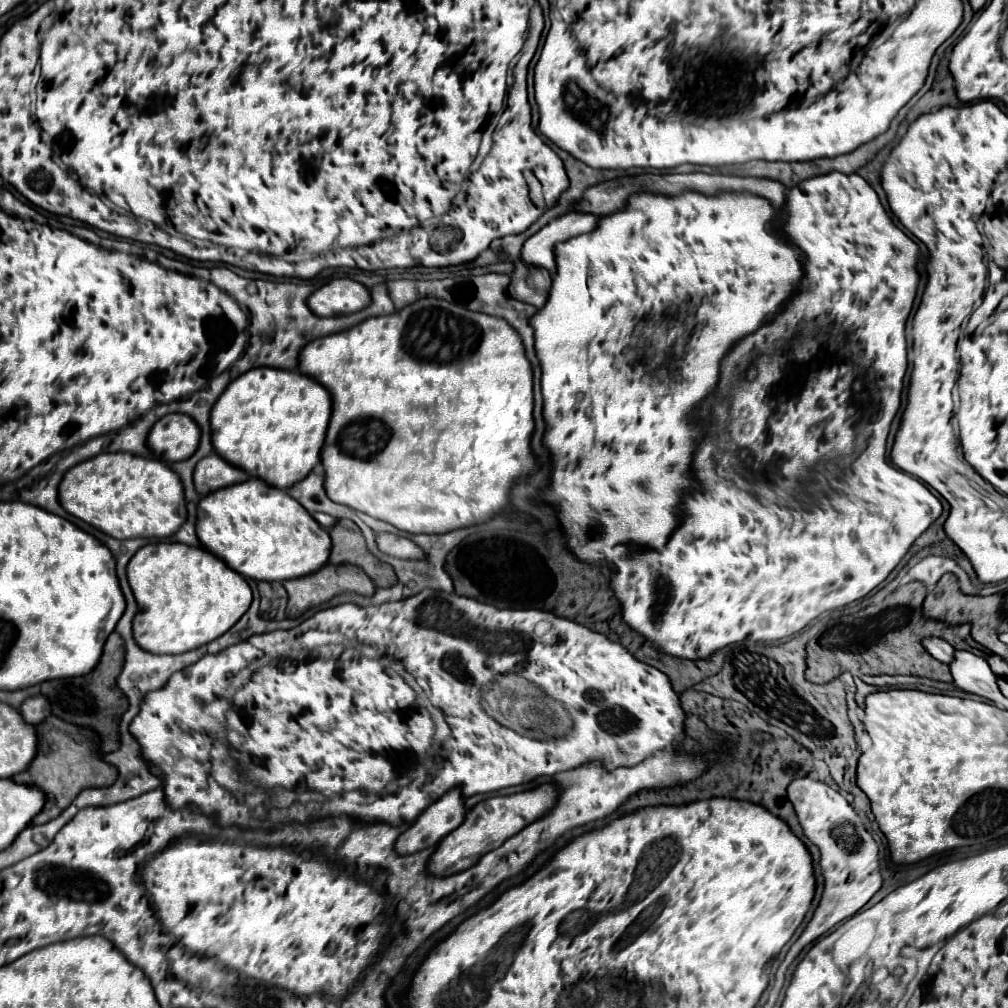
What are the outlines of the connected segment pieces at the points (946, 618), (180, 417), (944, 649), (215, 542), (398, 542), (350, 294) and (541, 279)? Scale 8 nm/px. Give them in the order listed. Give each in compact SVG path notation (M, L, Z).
M943 574L943 578L937 582L935 590L927 594L925 598L925 604L923 604L923 616L929 618L929 620L937 620L937 622L945 622L945 624L953 624L953 626L959 626L959 624L967 624L971 622L971 630L973 630L973 638L977 638L977 642L981 646L985 646L987 650L999 654L1001 658L1005 658L1005 650L1001 650L1001 642L997 642L997 636L989 636L989 628L987 626L981 626L983 620L991 620L993 614L999 612L1001 608L1001 602L1003 602L1003 596L1001 594L995 594L995 596L967 596L959 590L959 582L953 574Z
M167 414L155 422L147 444L153 454L167 464L187 460L199 448L199 424L187 414Z
M935 638L923 640L923 642L925 642L927 652L929 652L935 660L939 660L939 662L943 662L943 664L951 664L951 662L953 662L955 650L953 650L951 644L947 644L945 640L935 640Z
M259 478L233 484L203 496L197 510L197 536L201 546L207 548L211 554L219 556L223 562L227 562L229 568L233 568L245 578L265 580L265 582L275 582L275 580L285 582L309 576L319 568L323 568L323 564L327 564L331 552L331 538L327 530L323 530L319 522L285 490L273 488Z
M377 534L379 550L401 560L425 560L425 552L411 540L395 534Z
M337 278L317 288L307 300L317 316L343 316L367 308L371 294L363 284L351 278Z
M517 264L511 276L509 294L517 300L533 304L535 308L543 308L551 290L551 274L543 268L531 268L525 264Z

